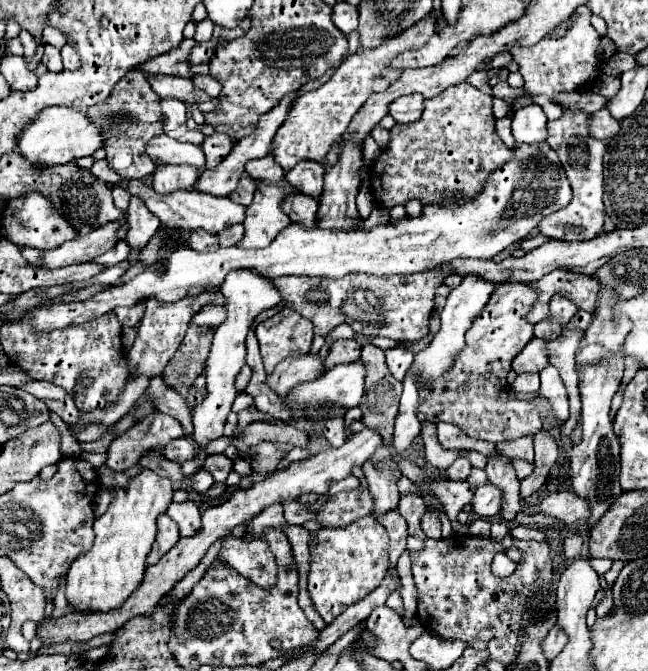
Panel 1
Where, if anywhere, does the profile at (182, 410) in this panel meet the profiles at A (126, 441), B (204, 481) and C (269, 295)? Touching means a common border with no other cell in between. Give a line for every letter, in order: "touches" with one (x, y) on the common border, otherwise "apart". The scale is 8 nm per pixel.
A: touches (174, 418)
B: apart
C: touches (191, 422)

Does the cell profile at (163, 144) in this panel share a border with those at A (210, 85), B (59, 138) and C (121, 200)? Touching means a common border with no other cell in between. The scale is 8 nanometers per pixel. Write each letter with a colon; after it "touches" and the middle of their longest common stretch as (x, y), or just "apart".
A: apart
B: apart
C: apart

